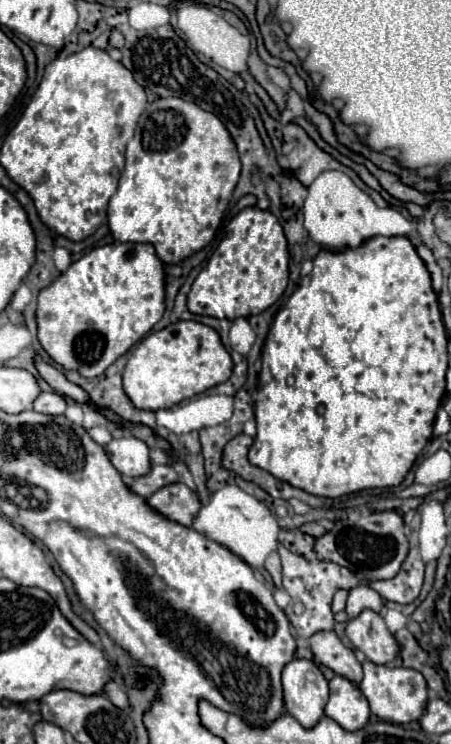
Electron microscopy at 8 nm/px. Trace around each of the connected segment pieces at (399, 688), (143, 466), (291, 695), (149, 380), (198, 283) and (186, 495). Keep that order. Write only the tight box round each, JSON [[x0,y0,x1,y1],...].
[[359,659,429,725],[105,435,151,477],[283,659,329,727],[123,321,233,411],[187,207,289,321],[147,483,201,525]]

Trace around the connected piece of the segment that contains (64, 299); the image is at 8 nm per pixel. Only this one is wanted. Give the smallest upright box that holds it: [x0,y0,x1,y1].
[37,243,165,377]

